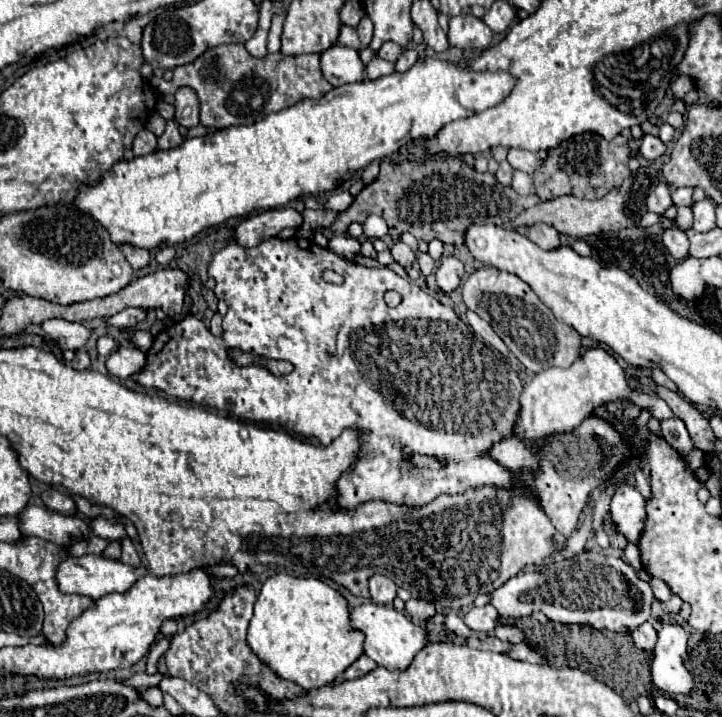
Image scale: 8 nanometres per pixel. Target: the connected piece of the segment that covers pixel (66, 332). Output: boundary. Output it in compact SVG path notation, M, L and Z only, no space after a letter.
M46 320L42 324L44 332L58 344L60 350L80 350L86 340L90 338L90 330L84 324L78 322L68 322L68 320Z

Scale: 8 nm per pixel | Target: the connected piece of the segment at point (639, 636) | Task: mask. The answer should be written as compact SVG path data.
M650 622L640 624L634 632L632 632L632 640L636 644L636 648L640 650L652 650L656 644L656 630L652 628Z

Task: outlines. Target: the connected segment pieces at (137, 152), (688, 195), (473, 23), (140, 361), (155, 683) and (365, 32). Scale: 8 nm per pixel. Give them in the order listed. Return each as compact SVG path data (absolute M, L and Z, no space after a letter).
M142 130L134 138L134 146L132 146L134 156L146 156L146 154L152 154L156 150L158 150L158 142L156 142L156 136L150 130Z
M676 188L672 192L672 202L680 206L690 206L692 204L692 188Z
M460 14L450 18L448 40L462 50L486 50L492 44L492 30L476 16Z
M118 348L108 360L106 368L116 378L130 378L132 374L144 370L146 354L136 348Z
M136 672L134 676L130 676L128 680L124 680L122 684L126 684L126 686L130 686L130 688L134 688L138 694L142 694L142 692L146 692L148 688L158 688L160 686L160 682L162 682L162 674L160 672L156 672L156 674L148 674L148 672Z
M364 16L364 18L360 20L356 32L358 32L358 38L360 38L362 48L366 48L366 46L370 44L370 40L372 40L372 22L370 22L368 16Z

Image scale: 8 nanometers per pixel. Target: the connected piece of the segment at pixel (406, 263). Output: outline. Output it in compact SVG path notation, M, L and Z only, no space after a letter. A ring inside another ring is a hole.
M396 242L396 244L390 248L390 252L392 252L394 260L396 260L400 266L404 266L406 270L408 270L408 268L414 264L414 260L416 260L414 250L412 250L410 246L406 246L404 242Z

